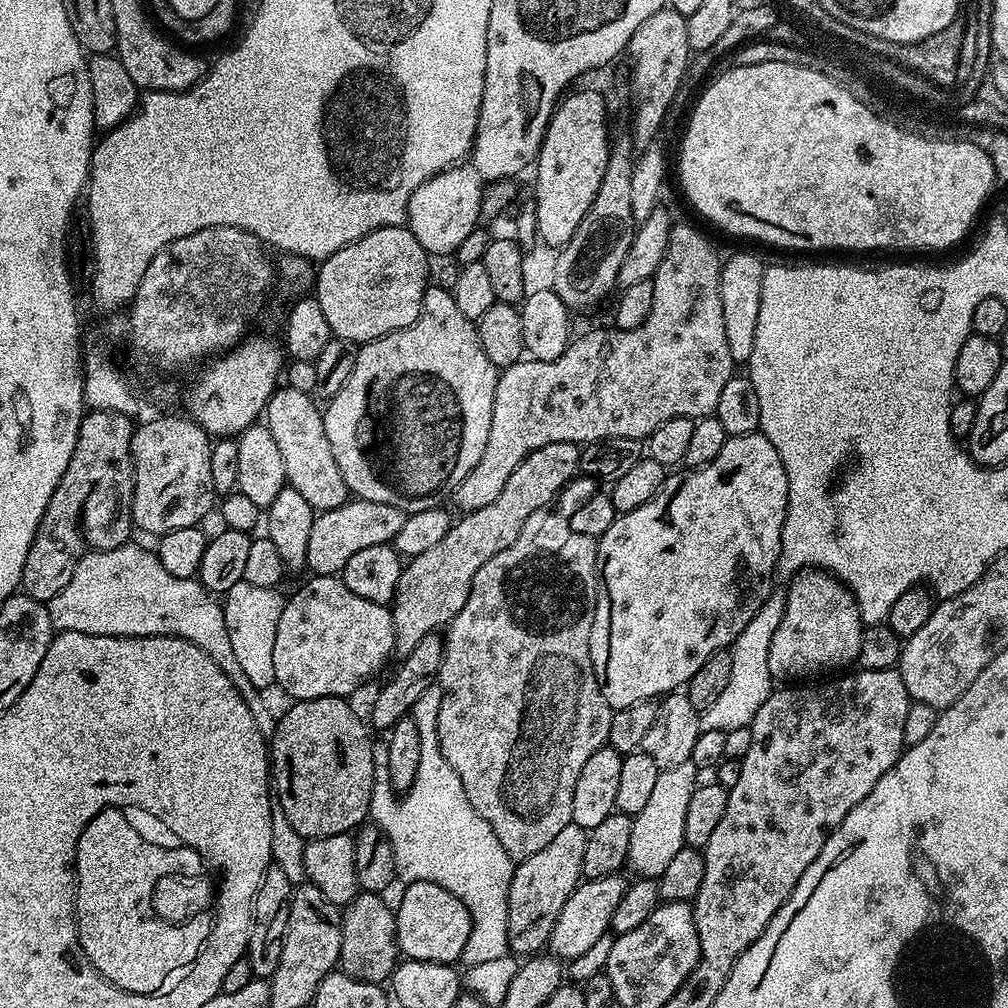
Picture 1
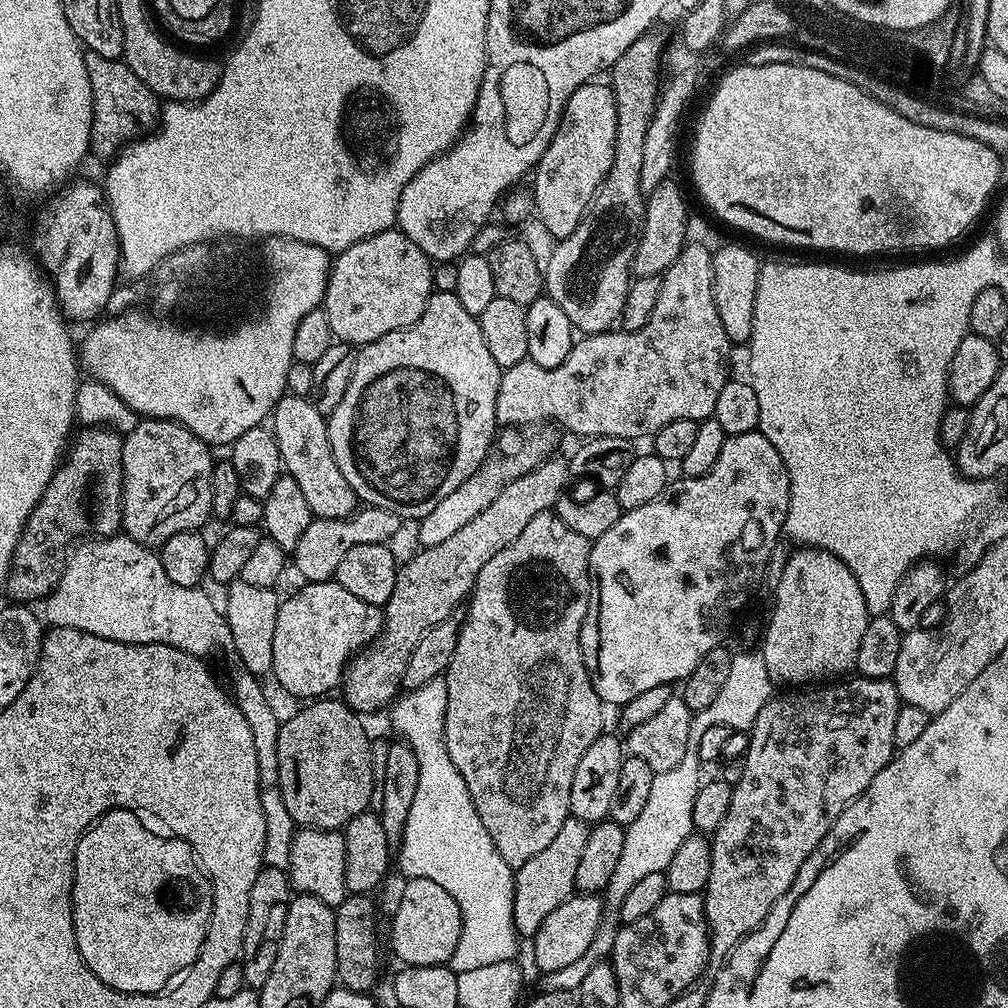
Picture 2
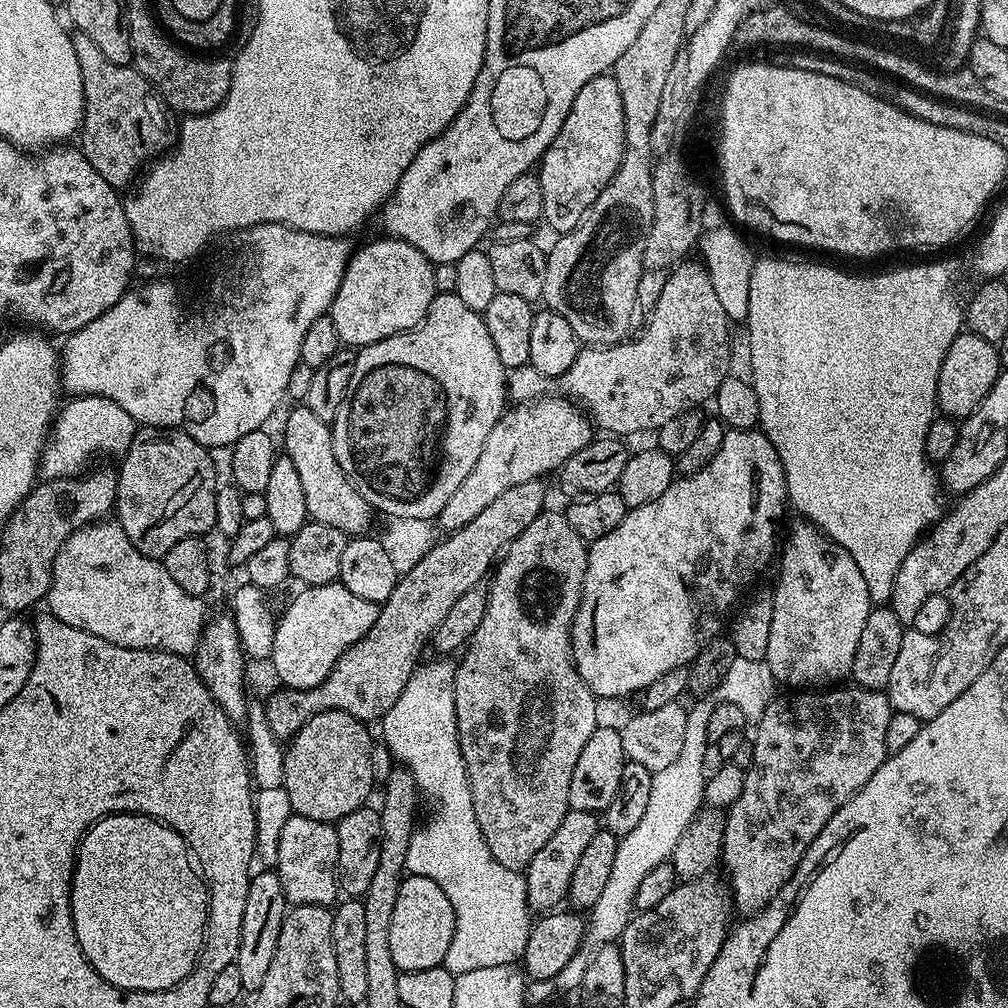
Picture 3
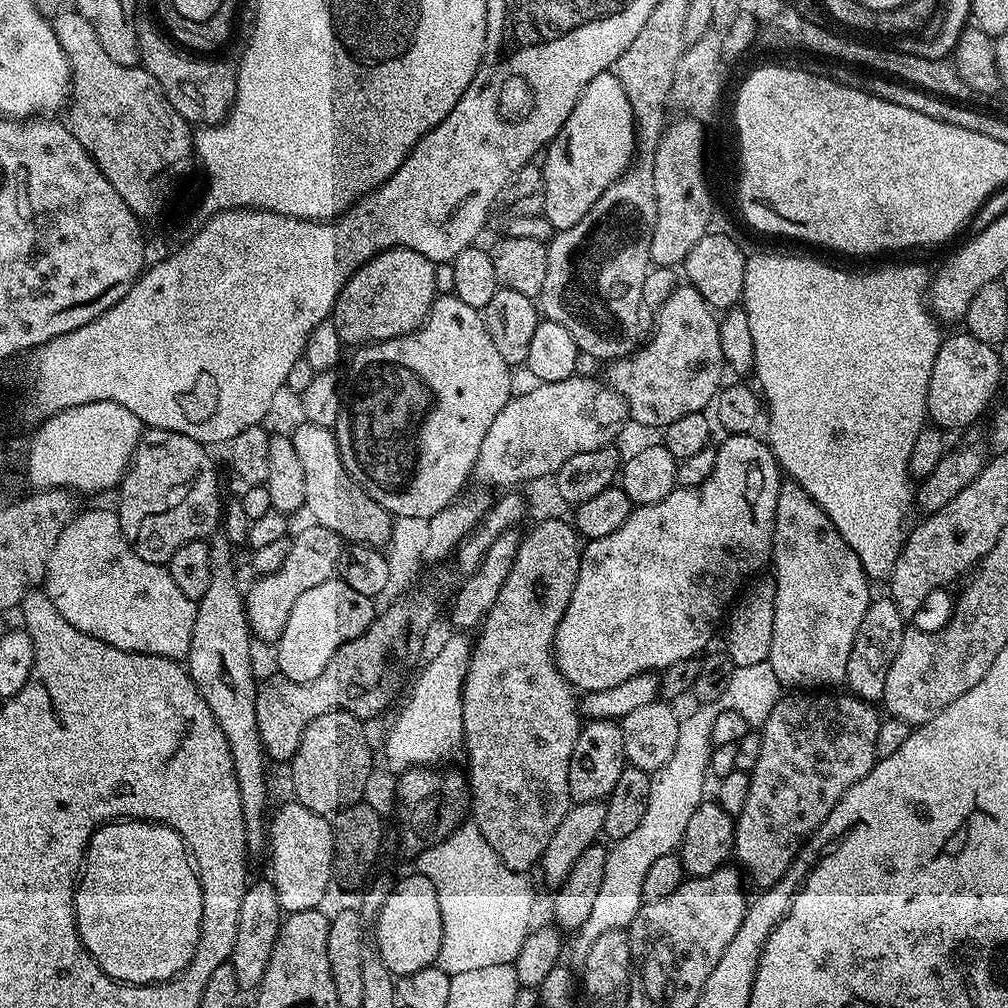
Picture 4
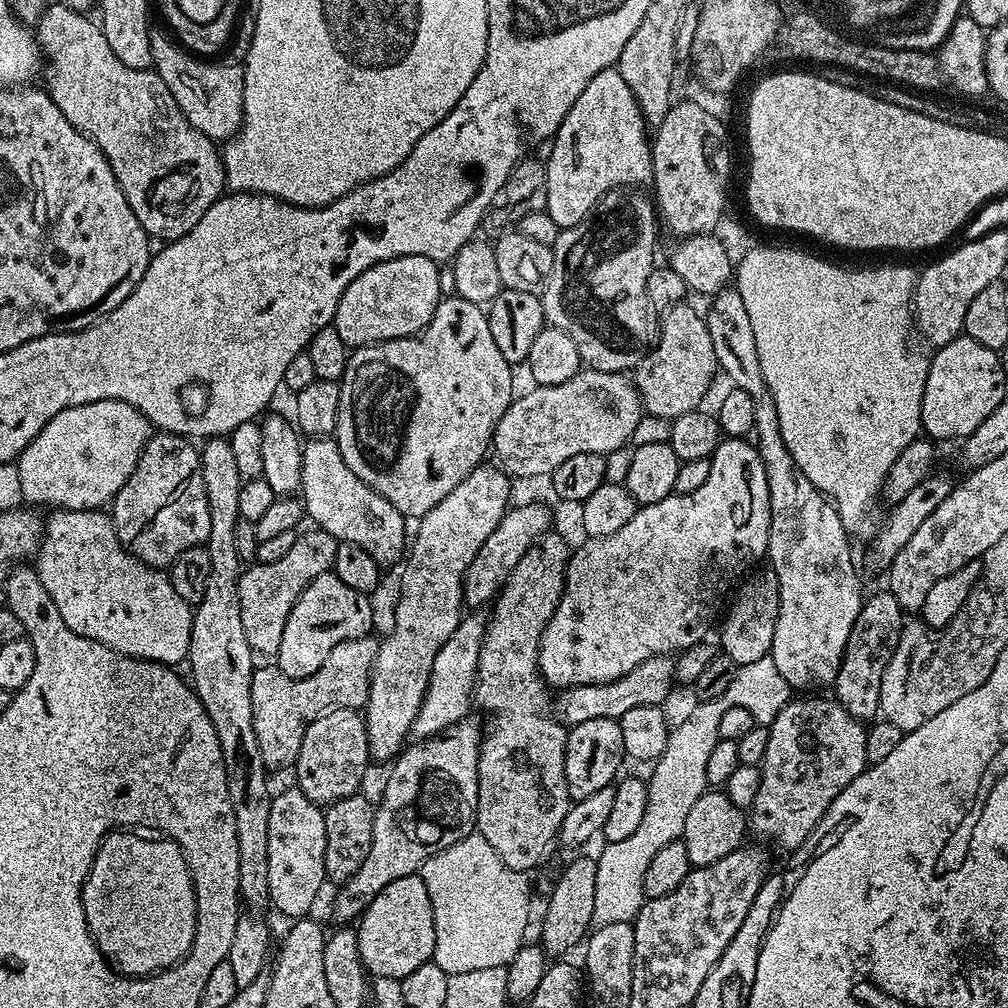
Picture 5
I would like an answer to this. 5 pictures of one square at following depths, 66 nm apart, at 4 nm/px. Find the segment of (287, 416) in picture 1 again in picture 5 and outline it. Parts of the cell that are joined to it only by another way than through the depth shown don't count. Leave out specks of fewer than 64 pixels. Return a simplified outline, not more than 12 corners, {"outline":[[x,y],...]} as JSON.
{"outline":[[335,439],[304,444],[313,525],[376,564],[405,555],[406,517],[346,466]]}

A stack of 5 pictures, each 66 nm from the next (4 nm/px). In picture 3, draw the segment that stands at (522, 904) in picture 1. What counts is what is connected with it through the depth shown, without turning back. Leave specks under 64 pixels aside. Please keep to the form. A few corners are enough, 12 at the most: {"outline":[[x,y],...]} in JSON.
{"outline":[[569,810],[523,873],[529,909],[567,901],[570,877],[601,831],[597,813]]}

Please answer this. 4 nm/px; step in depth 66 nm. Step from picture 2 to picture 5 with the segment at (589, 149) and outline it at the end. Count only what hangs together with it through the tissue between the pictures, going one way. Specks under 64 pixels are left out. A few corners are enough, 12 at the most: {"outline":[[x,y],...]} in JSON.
{"outline":[[615,67],[550,141],[544,206],[561,230],[652,178],[650,132]]}

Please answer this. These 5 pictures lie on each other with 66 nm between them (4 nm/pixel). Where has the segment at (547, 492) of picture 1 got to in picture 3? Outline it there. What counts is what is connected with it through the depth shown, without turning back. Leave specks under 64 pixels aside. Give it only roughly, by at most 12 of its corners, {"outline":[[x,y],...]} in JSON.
{"outline":[[510,486],[397,579],[313,688],[266,700],[277,738],[314,714],[383,721],[432,631],[545,511]]}

